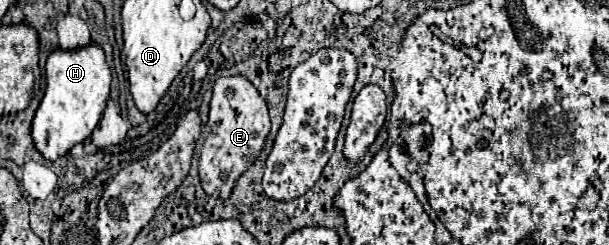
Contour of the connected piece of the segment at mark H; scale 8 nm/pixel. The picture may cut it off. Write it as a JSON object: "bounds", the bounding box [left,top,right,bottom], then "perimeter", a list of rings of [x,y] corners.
{"bounds":[33,44,111,160],"perimeter":[[[89,44],[75,50],[53,50],[45,64],[45,96],[33,118],[33,140],[45,160],[57,160],[67,154],[75,144],[87,140],[97,128],[111,86],[111,68],[105,60],[105,52],[97,44]]]}

